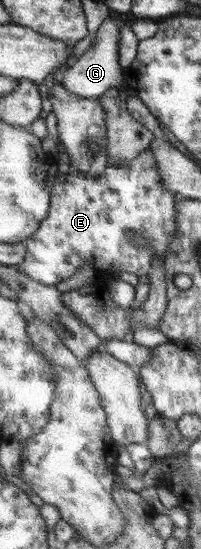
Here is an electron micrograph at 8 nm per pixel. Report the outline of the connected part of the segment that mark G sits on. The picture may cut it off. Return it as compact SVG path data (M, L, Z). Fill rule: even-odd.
M112 17L106 18L95 32L92 45L81 55L81 58L77 58L77 62L73 62L71 68L64 72L65 78L61 81L61 85L69 93L85 99L99 99L111 88L124 88L123 68L117 58L118 44L119 25L113 21Z

